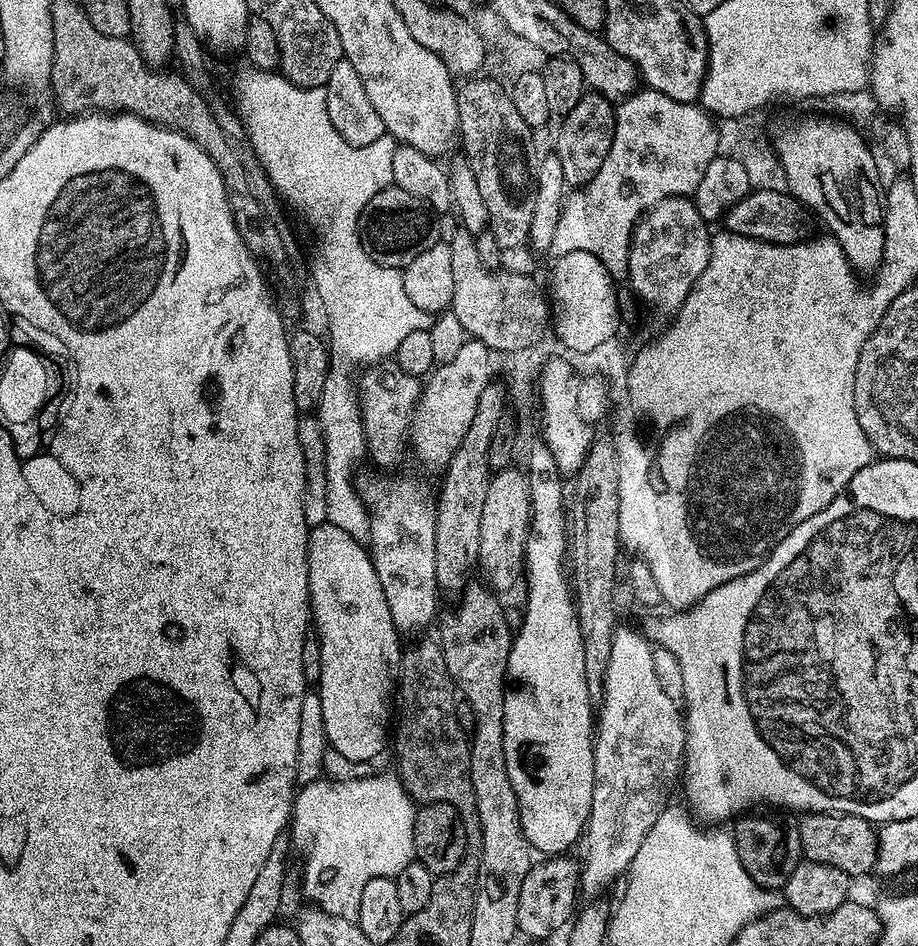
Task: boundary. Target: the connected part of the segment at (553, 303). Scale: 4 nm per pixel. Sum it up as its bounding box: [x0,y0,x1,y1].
[548,251,620,354]

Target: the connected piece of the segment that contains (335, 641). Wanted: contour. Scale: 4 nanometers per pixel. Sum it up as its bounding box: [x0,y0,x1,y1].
[307,524,402,762]

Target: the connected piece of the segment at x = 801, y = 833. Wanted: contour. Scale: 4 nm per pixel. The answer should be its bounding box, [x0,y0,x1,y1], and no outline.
[796,812,878,878]

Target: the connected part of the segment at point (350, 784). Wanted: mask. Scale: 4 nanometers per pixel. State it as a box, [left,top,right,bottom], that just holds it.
[290,770,417,920]

